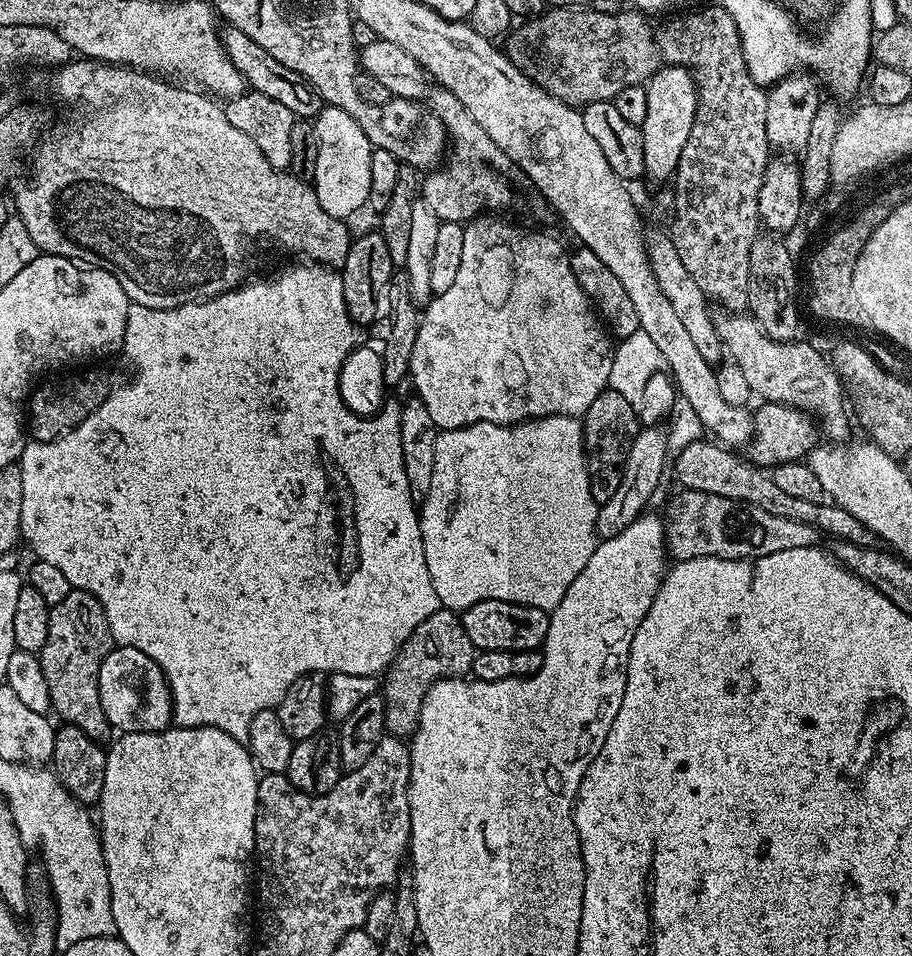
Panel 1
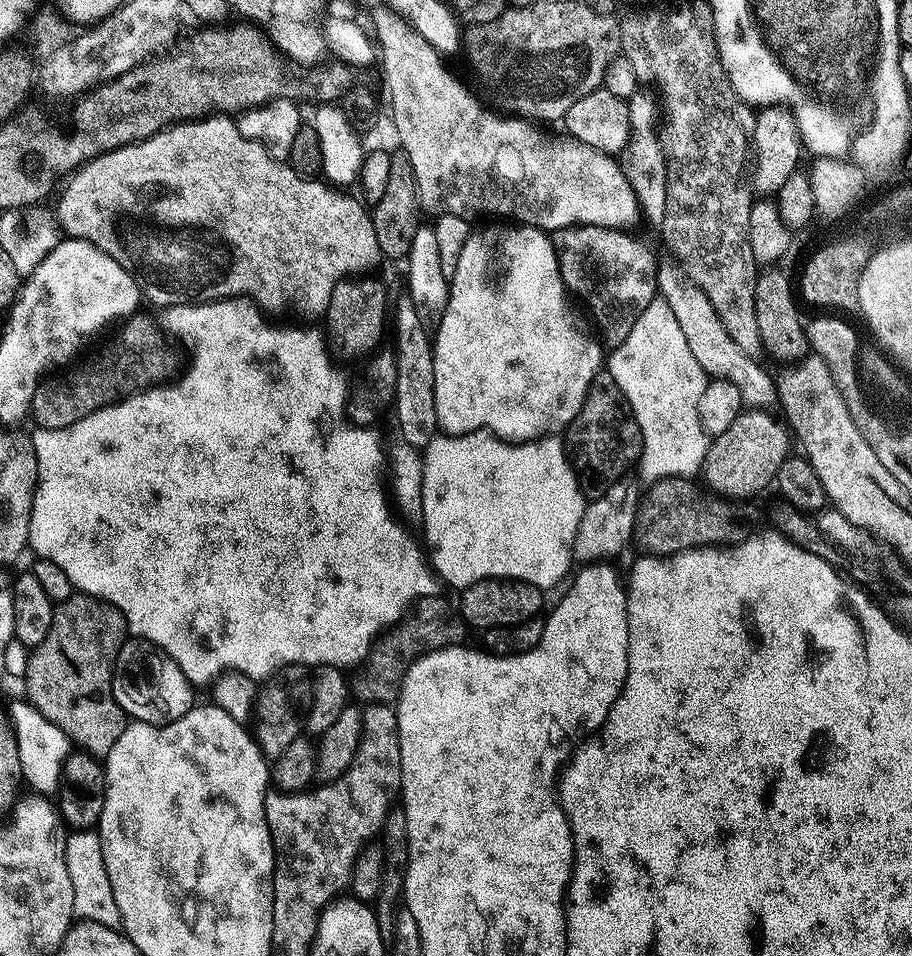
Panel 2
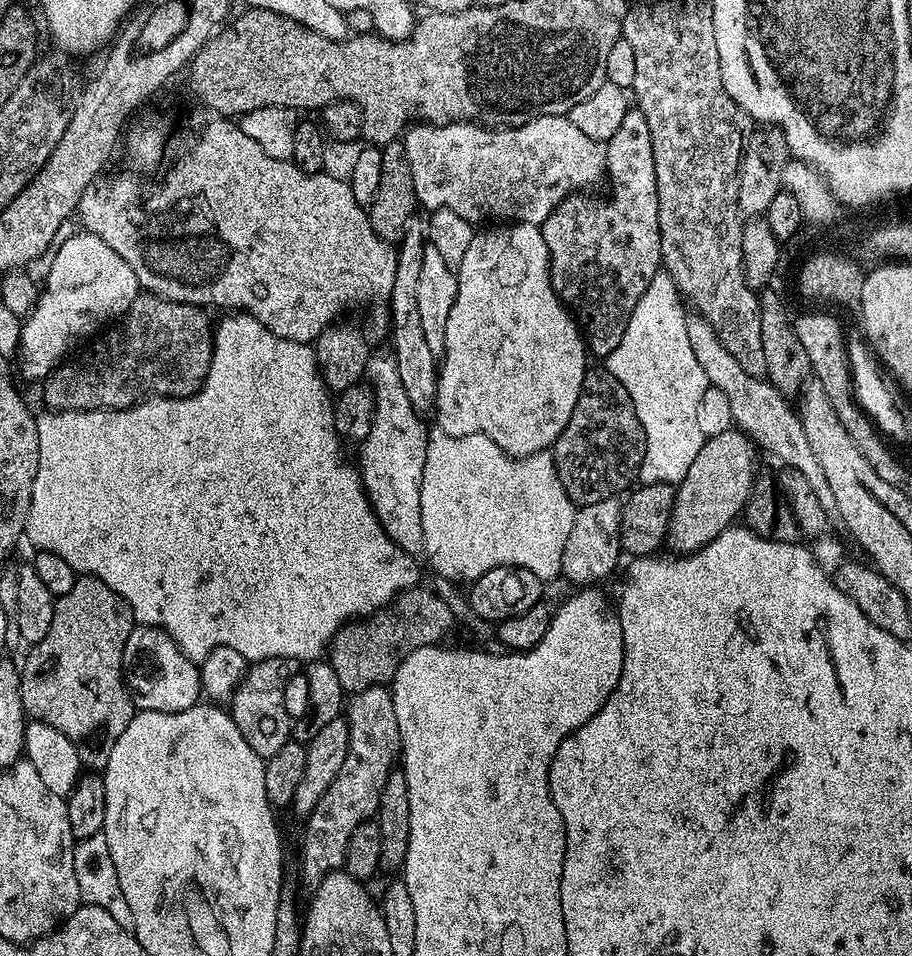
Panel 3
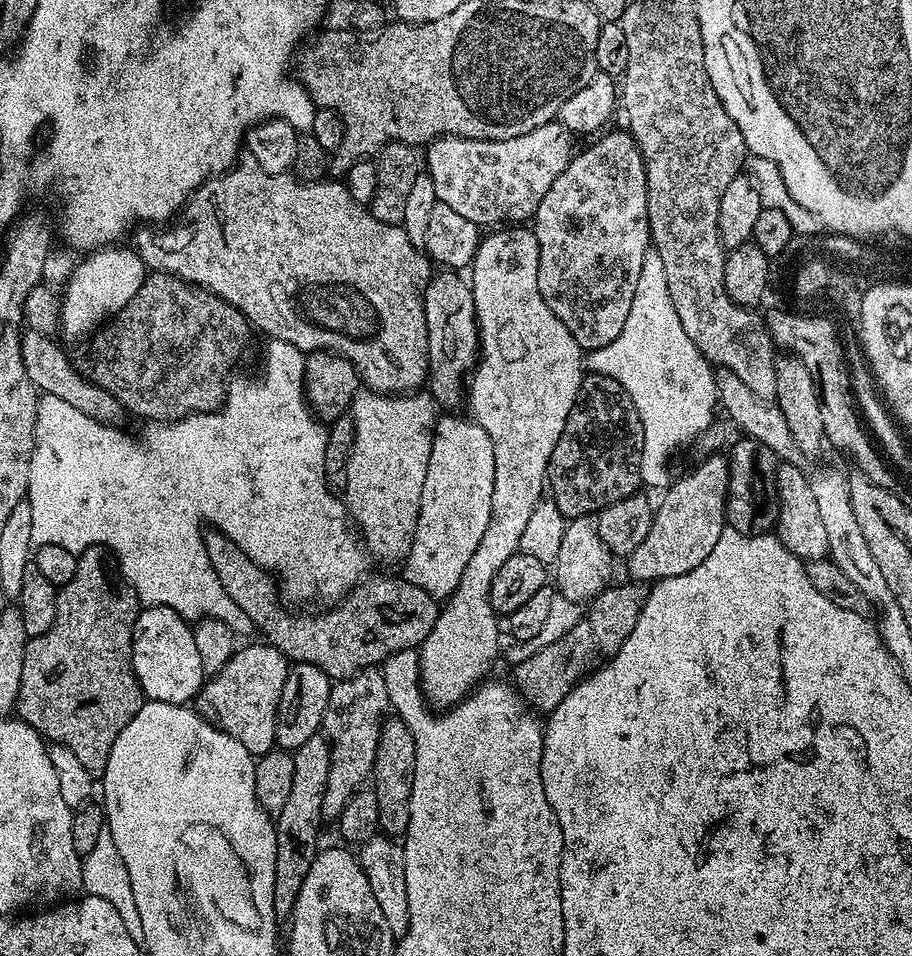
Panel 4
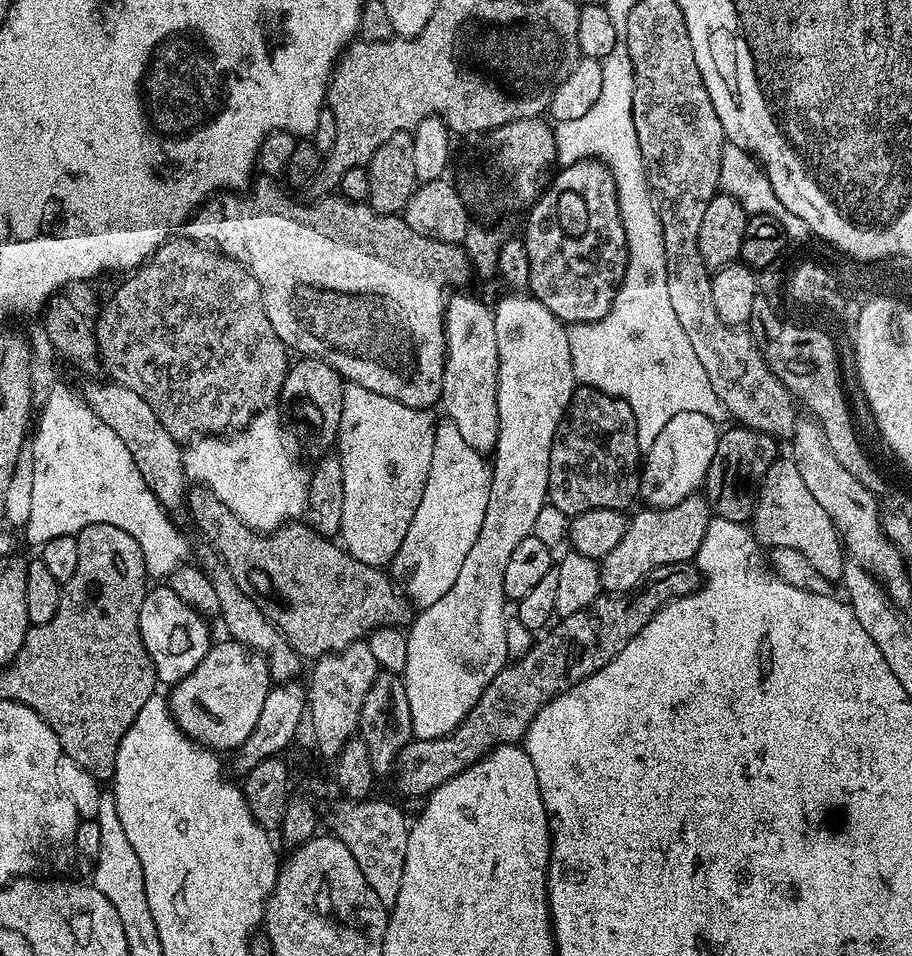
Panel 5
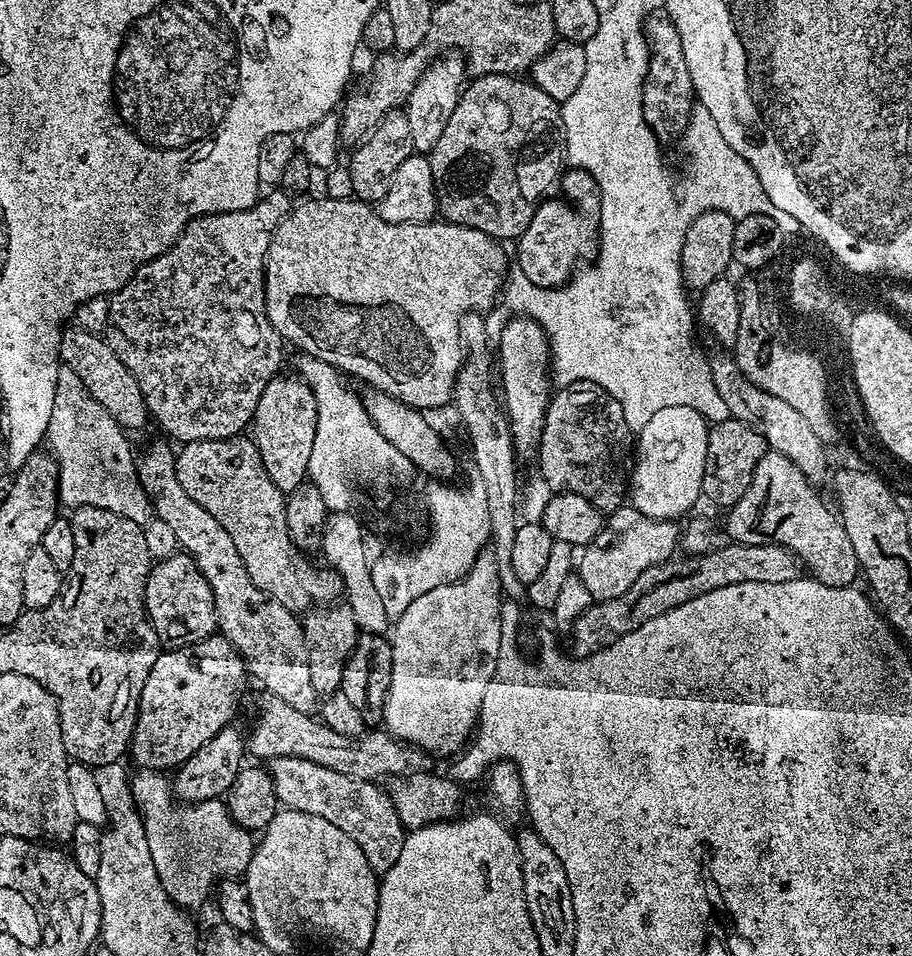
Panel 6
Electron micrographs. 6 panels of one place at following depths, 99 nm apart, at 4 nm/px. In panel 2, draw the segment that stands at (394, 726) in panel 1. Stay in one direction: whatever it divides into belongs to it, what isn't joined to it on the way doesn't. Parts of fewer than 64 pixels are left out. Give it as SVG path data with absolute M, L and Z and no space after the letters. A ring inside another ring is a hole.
M437 594L419 601L405 615L399 624L388 629L372 645L372 652L358 671L351 677L350 692L360 702L392 704L399 697L400 687L404 681L404 671L420 656L433 652L436 648L450 648L461 643L466 625L457 609L452 608ZM360 672L360 673L359 673Z

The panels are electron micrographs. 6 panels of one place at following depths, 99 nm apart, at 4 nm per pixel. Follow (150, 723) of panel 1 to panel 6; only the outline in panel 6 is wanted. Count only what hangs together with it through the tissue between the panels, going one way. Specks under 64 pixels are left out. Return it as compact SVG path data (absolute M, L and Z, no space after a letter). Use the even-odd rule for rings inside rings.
M175 554L161 560L153 567L148 578L144 603L148 607L148 618L161 641L172 646L187 646L206 640L218 628L216 599L207 578L200 572L195 560L188 554Z

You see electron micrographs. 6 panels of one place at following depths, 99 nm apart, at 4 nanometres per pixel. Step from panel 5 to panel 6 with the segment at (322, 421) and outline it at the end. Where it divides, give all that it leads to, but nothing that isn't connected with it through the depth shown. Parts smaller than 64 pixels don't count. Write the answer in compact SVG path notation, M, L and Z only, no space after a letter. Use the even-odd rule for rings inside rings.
M277 374L266 386L266 390L258 402L258 410L252 416L250 438L256 443L256 449L262 458L264 473L268 475L270 482L274 482L274 486L278 490L291 494L298 491L299 488L303 488L308 480L307 467L318 439L320 412L311 385L299 375L284 375Z

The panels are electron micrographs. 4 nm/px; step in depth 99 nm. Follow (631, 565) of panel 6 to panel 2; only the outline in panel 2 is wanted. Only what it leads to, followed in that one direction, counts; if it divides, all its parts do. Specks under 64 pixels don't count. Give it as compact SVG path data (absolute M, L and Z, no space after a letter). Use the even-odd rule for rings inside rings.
M758 408L741 410L738 418L734 418L722 434L711 437L702 465L702 477L708 483L706 488L709 493L733 502L744 502L747 496L758 495L767 484L775 481L782 462L790 455L790 432L772 414Z

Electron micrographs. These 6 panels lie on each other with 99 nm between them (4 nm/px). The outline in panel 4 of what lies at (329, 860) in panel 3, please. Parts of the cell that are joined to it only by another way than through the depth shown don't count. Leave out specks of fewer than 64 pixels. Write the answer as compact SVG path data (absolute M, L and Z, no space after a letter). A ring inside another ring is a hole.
M379 667L364 668L350 678L333 683L322 725L325 733L332 732L332 765L324 791L325 817L339 817L349 798L369 783L374 766L374 754L378 748L378 734L384 725L389 708L386 682Z

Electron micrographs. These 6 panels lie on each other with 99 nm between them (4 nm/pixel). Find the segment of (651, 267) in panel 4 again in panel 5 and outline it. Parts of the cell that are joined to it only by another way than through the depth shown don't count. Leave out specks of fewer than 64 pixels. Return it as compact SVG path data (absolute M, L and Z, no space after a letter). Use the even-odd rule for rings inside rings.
M618 46L610 55L600 60L602 70L602 90L598 90L598 98L582 114L582 118L561 120L555 125L556 159L561 165L573 164L575 160L597 159L607 166L614 178L614 186L618 194L618 210L622 218L622 230L626 230L628 243L628 269L612 299L610 310L603 320L581 322L568 328L570 338L570 358L574 366L574 378L577 385L597 388L611 396L621 396L634 410L638 442L641 449L647 450L658 438L658 430L674 418L679 412L701 412L720 422L725 419L724 404L714 394L714 386L710 386L710 378L706 378L706 370L702 370L702 362L698 362L698 354L690 346L690 338L686 338L686 330L678 323L678 314L670 303L670 294L666 290L666 254L664 253L664 235L662 222L654 207L652 190L648 186L648 175L642 158L642 150L638 146L638 134L634 134L634 66L630 62L627 47Z

